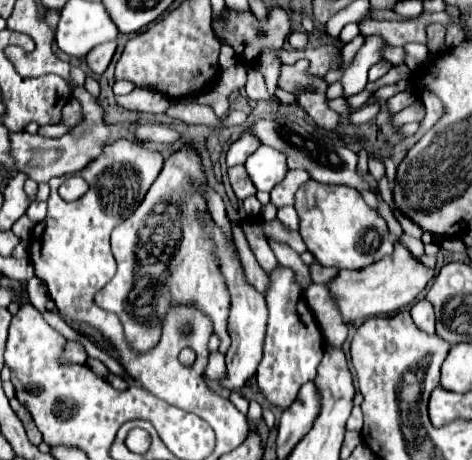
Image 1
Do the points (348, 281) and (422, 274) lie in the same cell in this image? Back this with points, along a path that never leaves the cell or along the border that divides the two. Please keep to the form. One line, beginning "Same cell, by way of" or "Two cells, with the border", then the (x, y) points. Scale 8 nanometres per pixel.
Same cell, by way of (370, 292)

